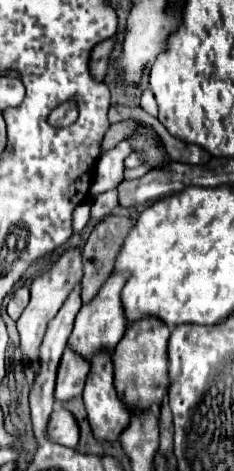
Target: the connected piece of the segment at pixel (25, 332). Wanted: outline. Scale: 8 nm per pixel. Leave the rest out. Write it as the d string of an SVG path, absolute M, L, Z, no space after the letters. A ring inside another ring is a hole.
M72 248L66 250L60 260L54 264L54 268L42 276L38 276L32 286L30 286L30 304L26 306L26 310L22 312L22 316L18 318L18 332L20 332L20 352L22 352L22 362L28 362L32 372L38 370L40 364L40 346L48 328L48 322L56 316L56 312L60 310L62 302L64 302L64 294L68 294L68 290L82 280L82 258L80 258L80 250Z

